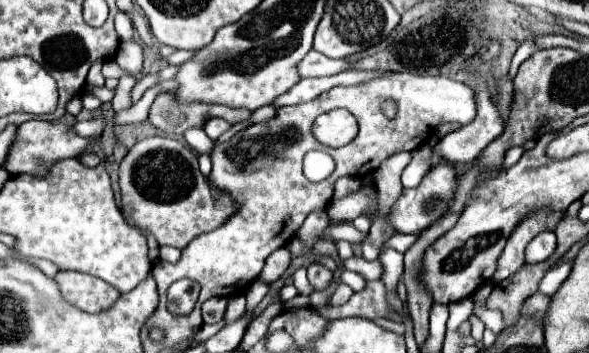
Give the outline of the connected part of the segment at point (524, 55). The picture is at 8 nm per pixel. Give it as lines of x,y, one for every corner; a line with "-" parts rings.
529,38
527,42
523,42
523,46
519,46
519,50
517,50
515,56
513,56
513,62
511,62
508,73
512,79
514,79
520,64
525,62
533,52
535,52
535,42
533,42
533,38

